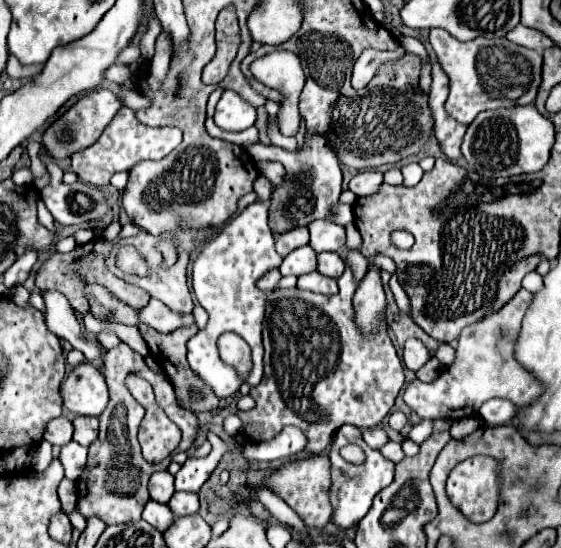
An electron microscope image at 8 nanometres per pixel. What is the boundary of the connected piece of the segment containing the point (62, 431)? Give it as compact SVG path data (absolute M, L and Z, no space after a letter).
M60 416L60 418L50 420L50 424L46 426L44 440L48 440L52 446L64 446L72 440L72 434L74 434L72 422L68 418Z

